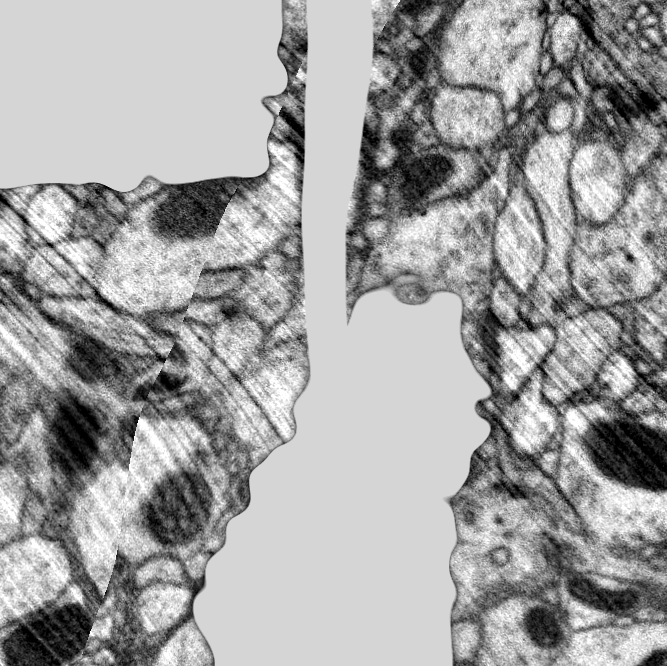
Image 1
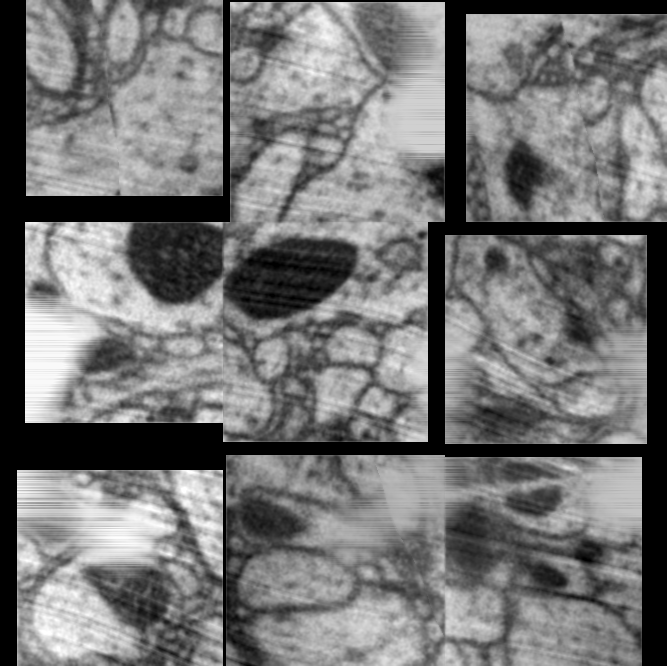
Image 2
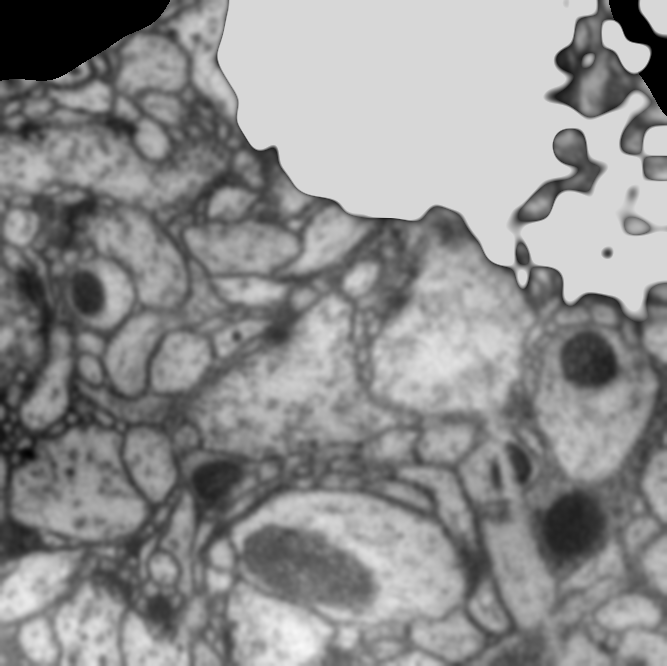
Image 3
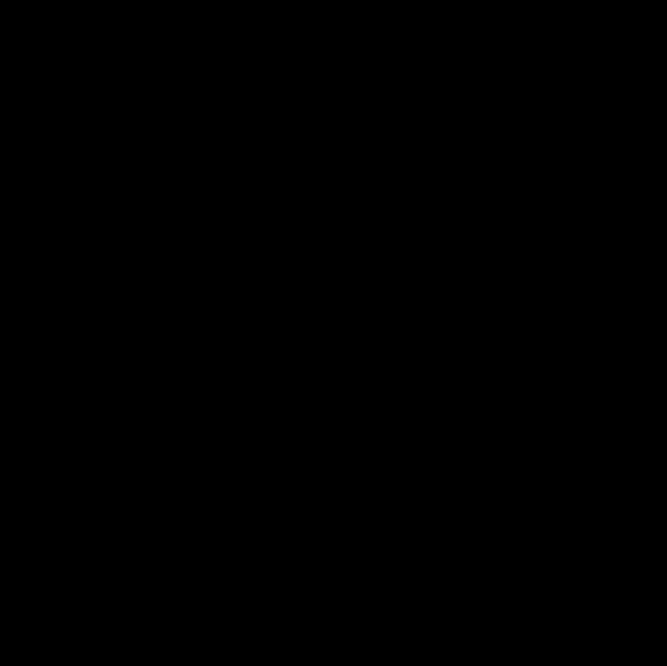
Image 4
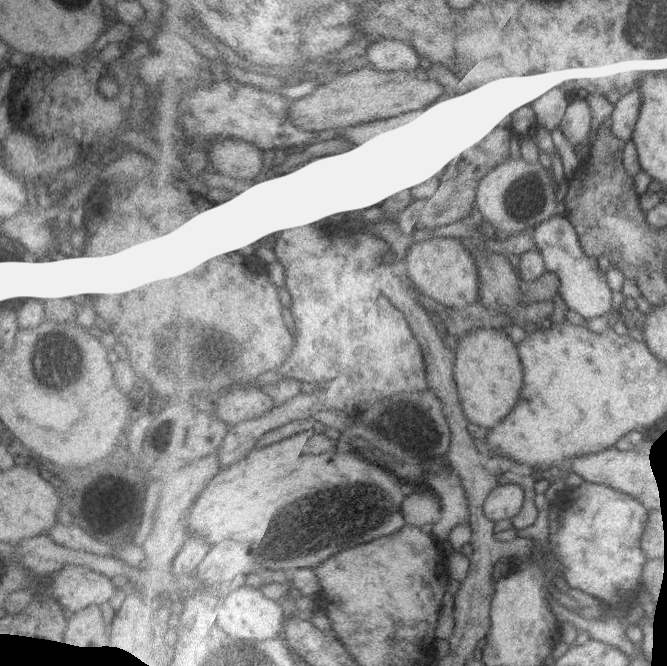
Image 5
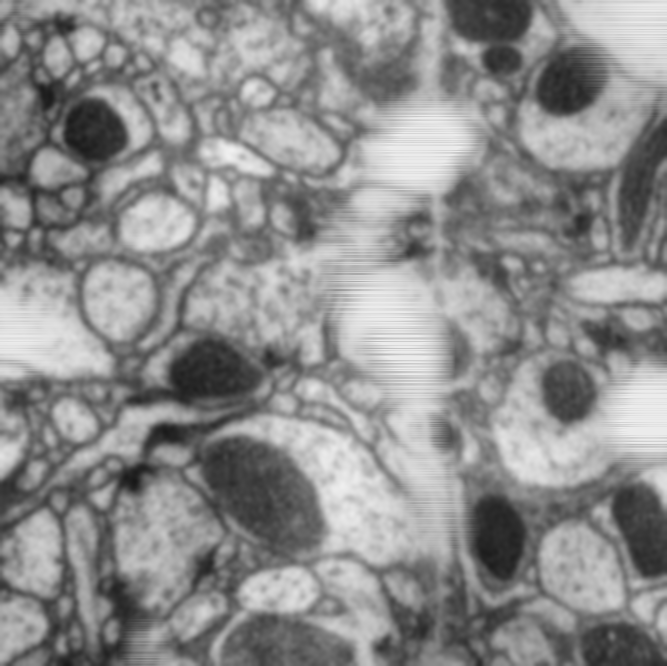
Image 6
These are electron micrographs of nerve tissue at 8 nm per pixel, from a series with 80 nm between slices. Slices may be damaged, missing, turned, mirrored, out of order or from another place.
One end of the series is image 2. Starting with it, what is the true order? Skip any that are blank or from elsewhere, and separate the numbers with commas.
2, 1, 3, 5, 6

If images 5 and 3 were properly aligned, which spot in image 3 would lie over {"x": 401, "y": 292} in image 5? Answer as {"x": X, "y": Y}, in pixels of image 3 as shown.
{"x": 212, "y": 378}

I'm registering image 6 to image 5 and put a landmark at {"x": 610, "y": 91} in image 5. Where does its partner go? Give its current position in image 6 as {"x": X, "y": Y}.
{"x": 27, "y": 16}

